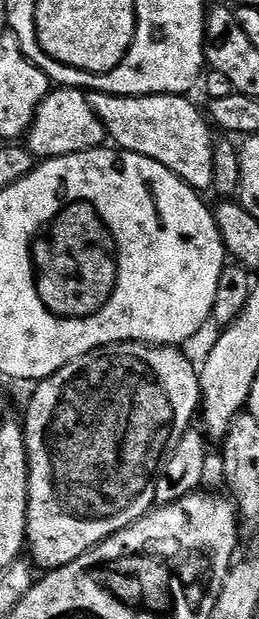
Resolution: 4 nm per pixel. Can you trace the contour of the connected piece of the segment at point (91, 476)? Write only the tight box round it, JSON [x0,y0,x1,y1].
[22,342,202,570]

